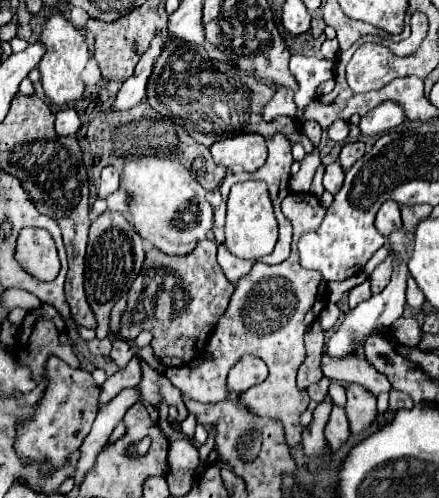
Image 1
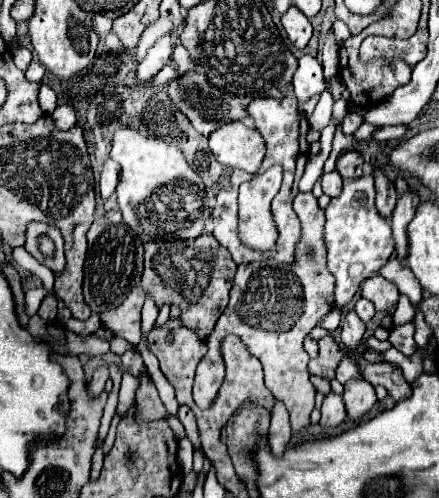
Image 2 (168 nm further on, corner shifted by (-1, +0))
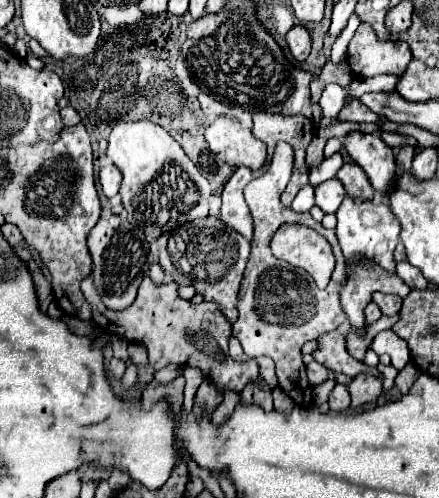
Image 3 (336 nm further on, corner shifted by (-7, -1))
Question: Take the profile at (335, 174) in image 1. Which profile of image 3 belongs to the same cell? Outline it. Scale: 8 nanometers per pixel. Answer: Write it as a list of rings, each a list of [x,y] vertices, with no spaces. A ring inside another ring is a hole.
[[[328,179],[324,183],[320,183],[316,187],[316,205],[324,211],[324,213],[336,213],[342,199],[346,197],[344,187],[340,185],[338,179]]]

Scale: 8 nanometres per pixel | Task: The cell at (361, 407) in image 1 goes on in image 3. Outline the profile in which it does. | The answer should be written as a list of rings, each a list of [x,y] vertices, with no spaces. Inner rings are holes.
[[[360,373],[350,381],[348,391],[352,397],[352,407],[356,409],[364,403],[376,401],[376,397],[382,393],[382,379],[370,373]]]

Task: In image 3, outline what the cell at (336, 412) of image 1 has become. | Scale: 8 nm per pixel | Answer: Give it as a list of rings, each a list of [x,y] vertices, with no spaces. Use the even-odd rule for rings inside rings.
[[[336,385],[334,389],[332,389],[332,393],[330,393],[330,399],[328,399],[328,403],[330,403],[330,411],[346,411],[348,407],[350,407],[350,395],[348,395],[348,389],[346,389],[346,385]]]

